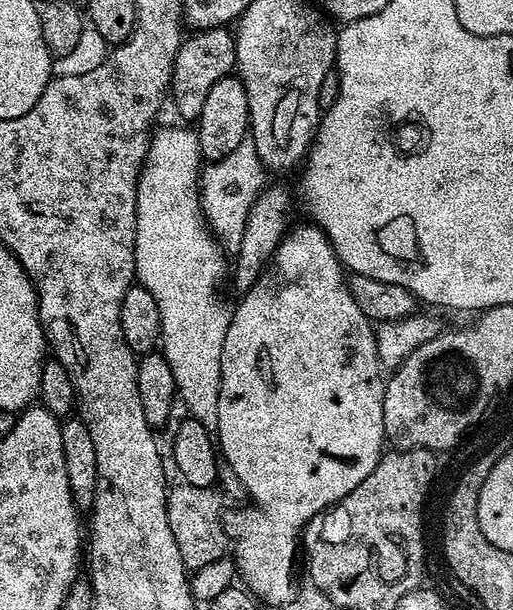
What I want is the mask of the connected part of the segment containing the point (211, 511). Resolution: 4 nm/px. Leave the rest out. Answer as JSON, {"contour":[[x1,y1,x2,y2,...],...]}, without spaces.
{"contour":[[173,485,168,491,168,519,185,571,191,572,206,568,206,564,214,564,214,560,225,557,230,550,230,534,224,531,224,522,220,519,220,494,216,488,179,485]]}

